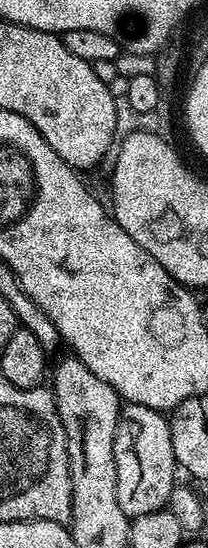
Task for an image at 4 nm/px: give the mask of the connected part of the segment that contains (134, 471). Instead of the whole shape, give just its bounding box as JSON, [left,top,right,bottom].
[113,403,179,520]

